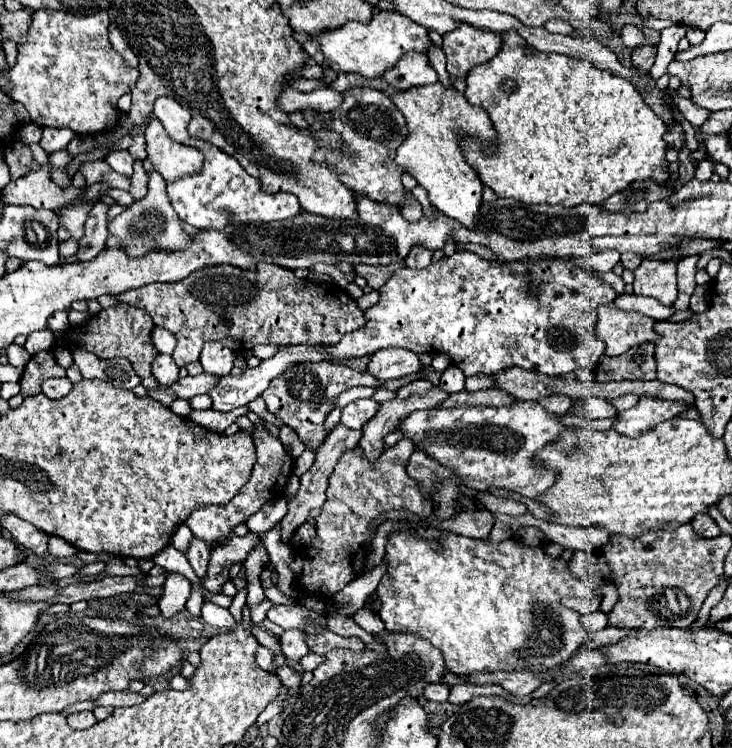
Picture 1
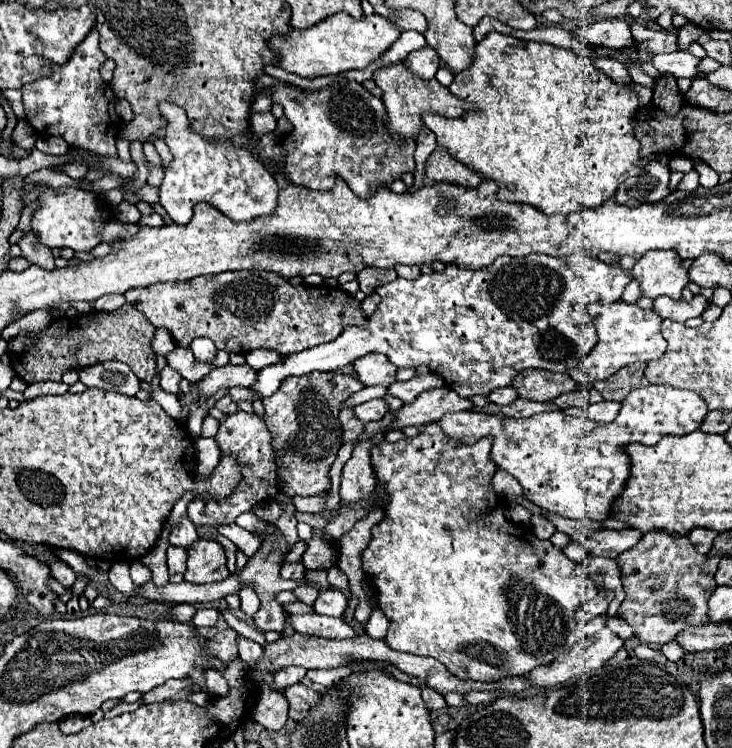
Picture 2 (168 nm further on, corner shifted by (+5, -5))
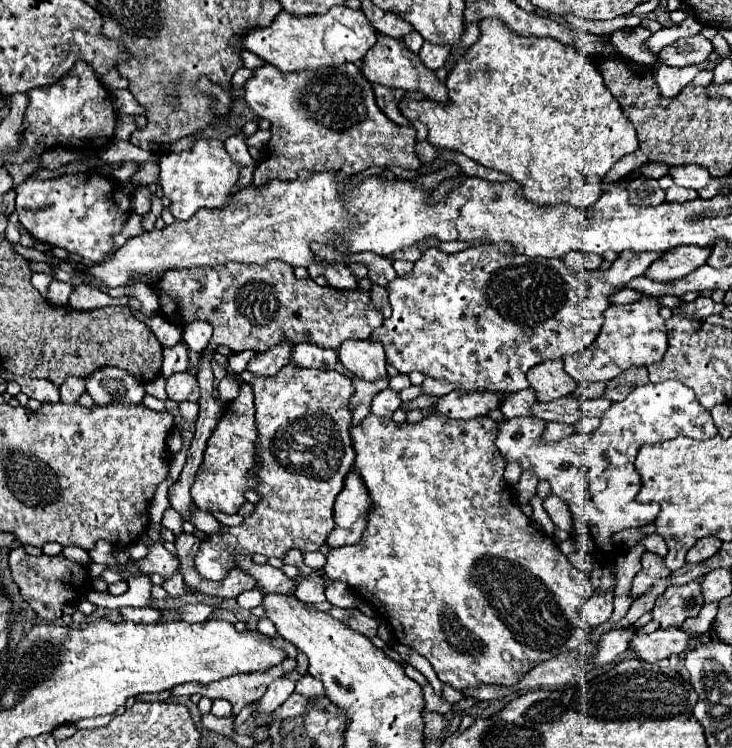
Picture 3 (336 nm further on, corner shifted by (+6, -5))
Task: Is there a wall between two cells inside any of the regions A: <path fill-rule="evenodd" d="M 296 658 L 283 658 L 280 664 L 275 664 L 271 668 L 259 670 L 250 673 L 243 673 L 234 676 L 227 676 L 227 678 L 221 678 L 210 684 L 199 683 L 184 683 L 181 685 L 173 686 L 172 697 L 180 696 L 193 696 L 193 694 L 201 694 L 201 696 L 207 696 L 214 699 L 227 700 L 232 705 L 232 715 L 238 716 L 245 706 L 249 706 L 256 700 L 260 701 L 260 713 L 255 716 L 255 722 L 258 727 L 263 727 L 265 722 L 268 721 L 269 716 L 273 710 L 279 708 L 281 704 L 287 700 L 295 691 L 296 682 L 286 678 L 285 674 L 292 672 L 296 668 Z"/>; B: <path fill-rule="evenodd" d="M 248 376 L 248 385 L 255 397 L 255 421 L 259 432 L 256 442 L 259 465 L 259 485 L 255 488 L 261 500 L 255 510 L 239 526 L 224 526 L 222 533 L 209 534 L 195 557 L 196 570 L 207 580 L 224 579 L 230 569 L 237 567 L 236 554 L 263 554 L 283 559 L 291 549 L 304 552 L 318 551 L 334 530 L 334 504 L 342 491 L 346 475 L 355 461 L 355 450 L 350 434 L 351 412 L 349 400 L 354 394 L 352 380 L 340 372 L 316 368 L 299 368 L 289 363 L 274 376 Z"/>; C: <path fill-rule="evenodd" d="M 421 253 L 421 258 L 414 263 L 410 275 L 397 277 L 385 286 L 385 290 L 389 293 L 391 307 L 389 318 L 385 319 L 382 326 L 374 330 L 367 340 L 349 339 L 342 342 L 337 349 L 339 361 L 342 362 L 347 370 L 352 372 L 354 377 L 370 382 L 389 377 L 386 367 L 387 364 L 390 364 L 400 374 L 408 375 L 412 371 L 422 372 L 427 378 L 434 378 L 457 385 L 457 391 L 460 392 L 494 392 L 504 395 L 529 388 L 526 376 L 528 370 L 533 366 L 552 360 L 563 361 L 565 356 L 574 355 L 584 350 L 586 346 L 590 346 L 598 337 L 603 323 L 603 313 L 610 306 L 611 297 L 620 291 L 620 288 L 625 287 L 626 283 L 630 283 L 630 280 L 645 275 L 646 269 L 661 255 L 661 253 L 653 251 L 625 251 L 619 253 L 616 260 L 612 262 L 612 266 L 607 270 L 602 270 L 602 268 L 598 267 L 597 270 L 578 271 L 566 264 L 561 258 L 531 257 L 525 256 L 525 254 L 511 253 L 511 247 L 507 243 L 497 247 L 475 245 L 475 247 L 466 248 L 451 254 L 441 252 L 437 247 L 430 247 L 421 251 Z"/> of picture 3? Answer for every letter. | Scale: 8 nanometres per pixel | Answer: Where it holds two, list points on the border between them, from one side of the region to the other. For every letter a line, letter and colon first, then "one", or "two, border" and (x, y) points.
A: two, border (284, 676), (281, 675), (274, 679), (267, 686), (259, 698), (260, 700)
B: one
C: two, border (367, 339), (377, 341), (381, 345), (387, 363)

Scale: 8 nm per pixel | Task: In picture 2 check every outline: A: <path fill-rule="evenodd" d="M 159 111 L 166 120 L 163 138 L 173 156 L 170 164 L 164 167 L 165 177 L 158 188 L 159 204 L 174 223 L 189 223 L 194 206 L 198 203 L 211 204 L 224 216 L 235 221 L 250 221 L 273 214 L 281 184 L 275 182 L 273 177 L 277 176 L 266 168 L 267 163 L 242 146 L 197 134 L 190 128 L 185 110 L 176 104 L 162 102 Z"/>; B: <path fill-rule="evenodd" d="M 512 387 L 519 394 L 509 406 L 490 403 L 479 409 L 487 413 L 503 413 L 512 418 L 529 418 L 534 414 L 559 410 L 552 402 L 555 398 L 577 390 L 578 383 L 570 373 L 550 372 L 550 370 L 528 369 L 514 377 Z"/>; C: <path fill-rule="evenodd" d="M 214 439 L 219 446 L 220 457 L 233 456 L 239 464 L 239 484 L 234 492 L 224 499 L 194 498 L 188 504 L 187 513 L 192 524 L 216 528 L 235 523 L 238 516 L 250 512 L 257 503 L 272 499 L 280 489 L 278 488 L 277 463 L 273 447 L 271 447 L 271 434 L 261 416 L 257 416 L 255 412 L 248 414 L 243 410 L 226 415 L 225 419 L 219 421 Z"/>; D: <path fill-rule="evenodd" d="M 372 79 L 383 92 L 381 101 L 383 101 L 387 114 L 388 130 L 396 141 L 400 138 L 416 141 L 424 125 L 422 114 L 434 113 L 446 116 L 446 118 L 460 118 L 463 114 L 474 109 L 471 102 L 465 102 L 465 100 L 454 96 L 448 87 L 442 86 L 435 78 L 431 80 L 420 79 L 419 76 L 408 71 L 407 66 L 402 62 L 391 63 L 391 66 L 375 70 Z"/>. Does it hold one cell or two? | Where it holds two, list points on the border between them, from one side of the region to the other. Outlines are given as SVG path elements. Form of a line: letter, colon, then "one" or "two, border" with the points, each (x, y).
A: one
B: two, border (519, 397), (535, 400), (551, 402)
C: one
D: one

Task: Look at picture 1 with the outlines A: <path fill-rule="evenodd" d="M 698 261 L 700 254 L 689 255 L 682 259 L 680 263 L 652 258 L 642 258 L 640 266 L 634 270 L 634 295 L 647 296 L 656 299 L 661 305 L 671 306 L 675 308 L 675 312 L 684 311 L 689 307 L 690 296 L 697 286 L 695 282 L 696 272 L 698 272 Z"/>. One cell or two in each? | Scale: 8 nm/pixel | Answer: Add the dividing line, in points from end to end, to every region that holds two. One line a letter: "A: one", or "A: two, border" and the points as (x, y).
A: two, border (677, 263), (677, 294), (670, 305)

